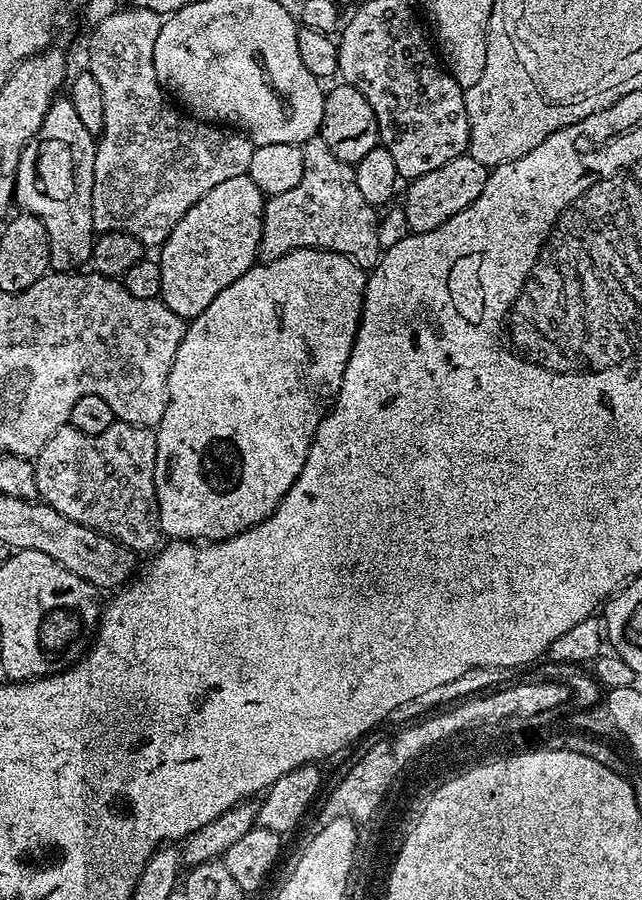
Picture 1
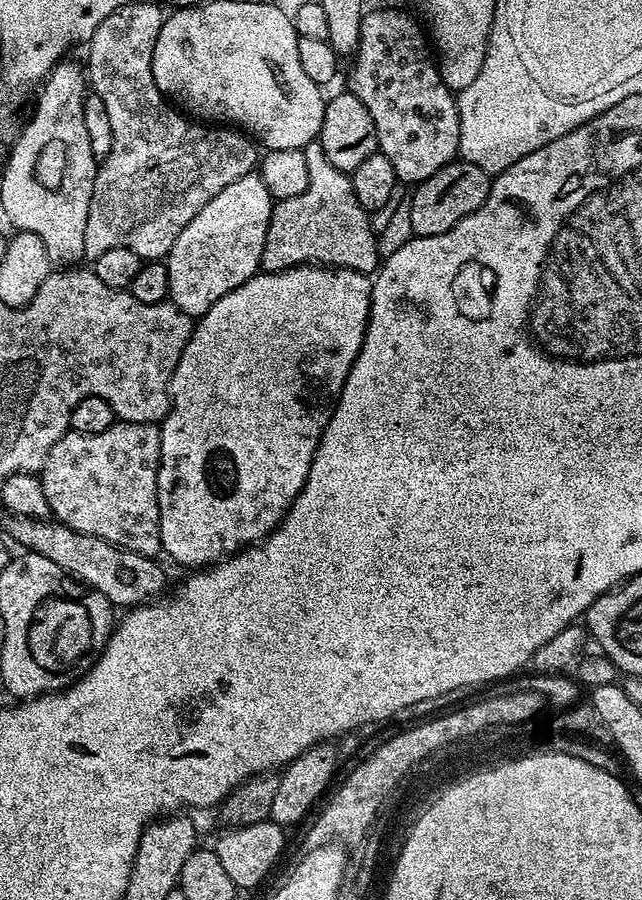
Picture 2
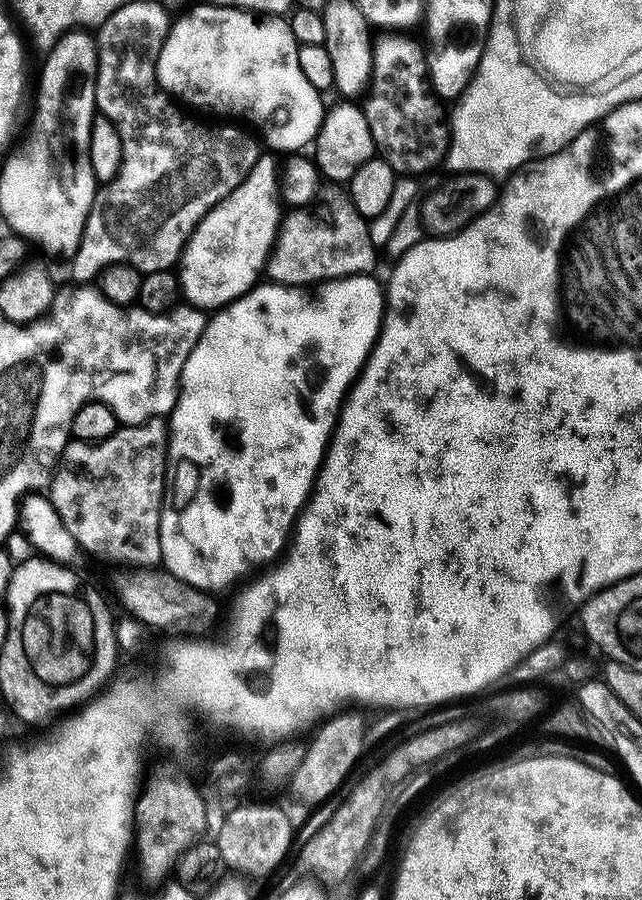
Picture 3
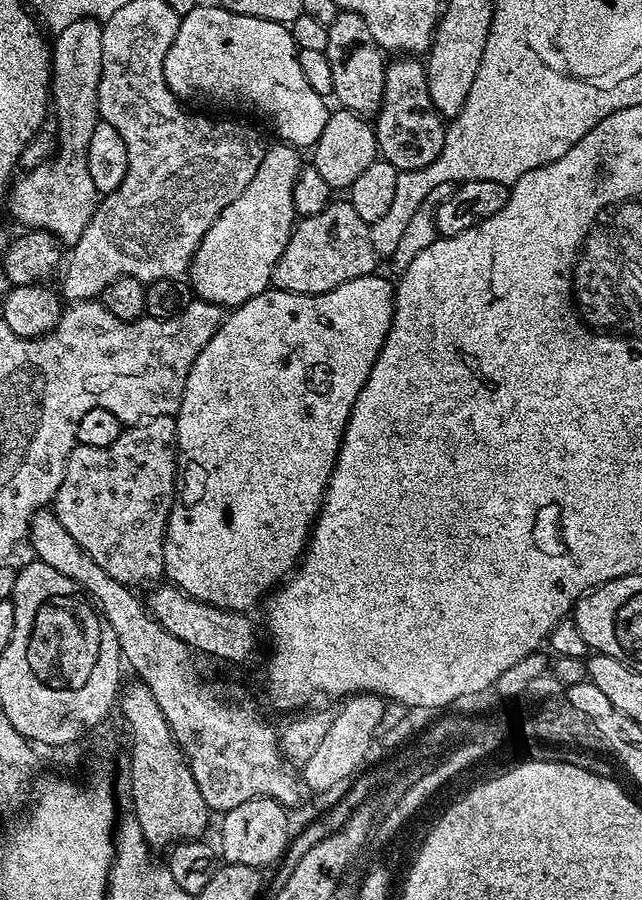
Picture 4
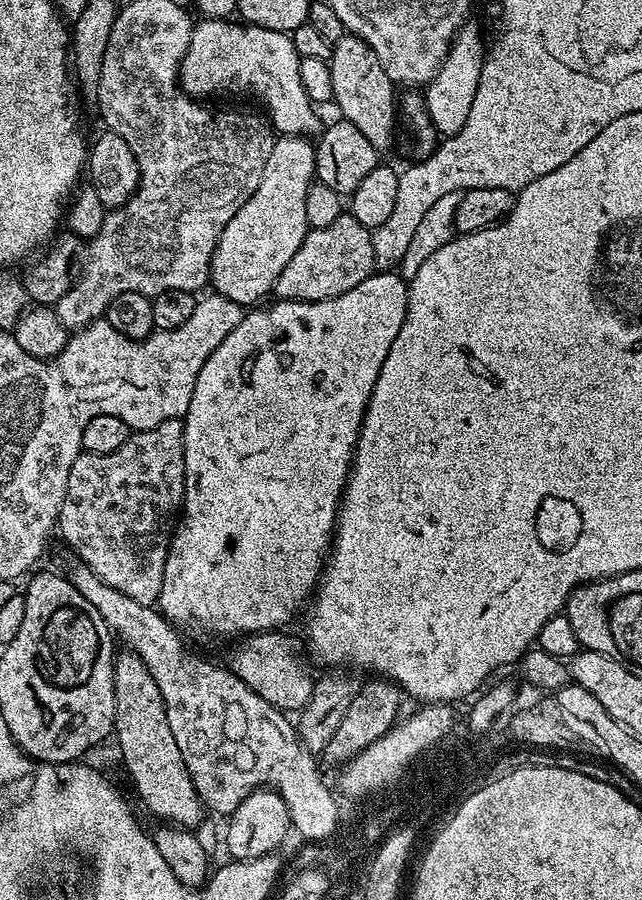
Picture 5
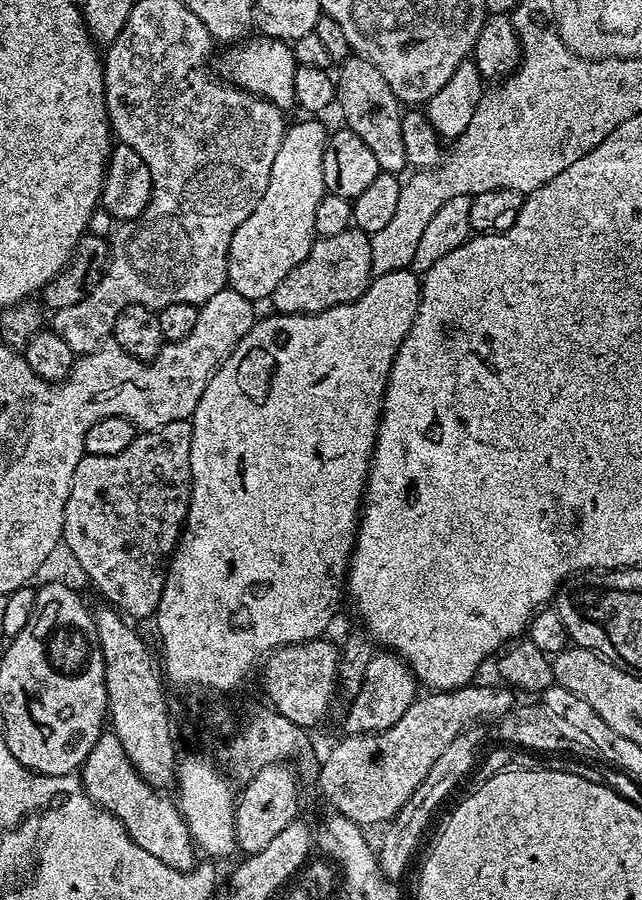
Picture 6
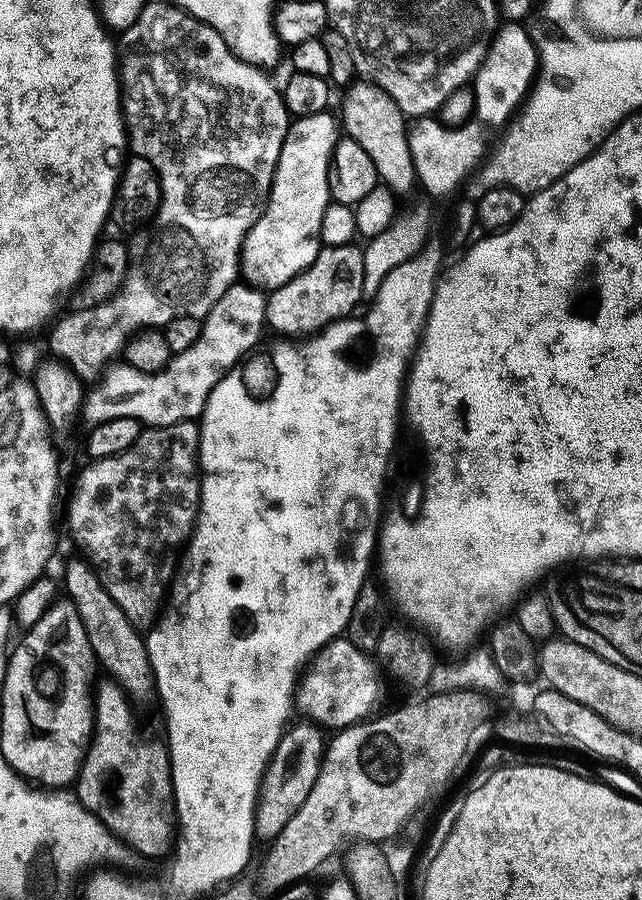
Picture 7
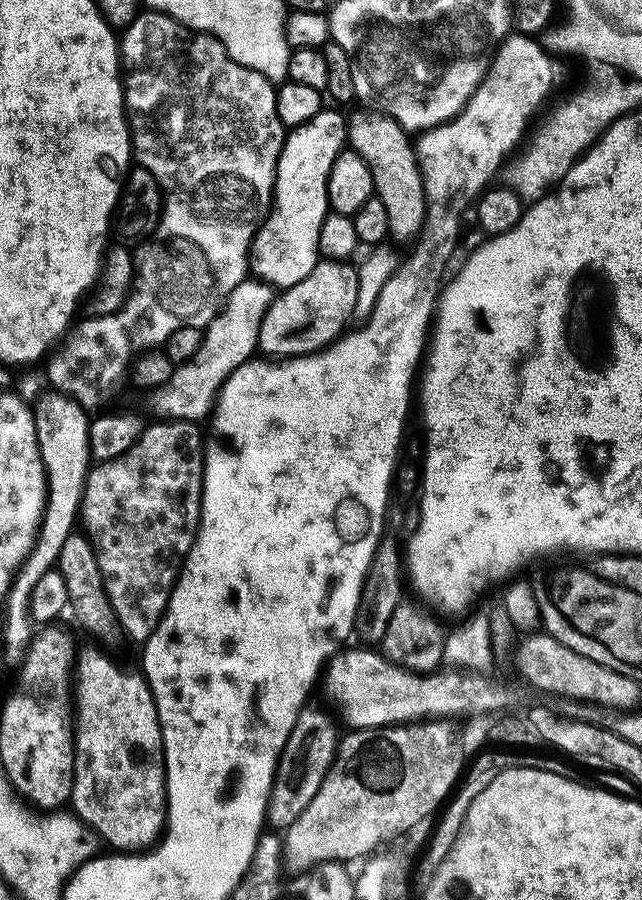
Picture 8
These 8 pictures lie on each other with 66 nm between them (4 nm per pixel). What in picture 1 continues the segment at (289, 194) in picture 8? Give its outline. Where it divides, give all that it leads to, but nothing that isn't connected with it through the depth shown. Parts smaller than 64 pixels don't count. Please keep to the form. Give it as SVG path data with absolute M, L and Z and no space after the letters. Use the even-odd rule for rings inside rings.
M247 174L238 178L226 178L226 182L214 186L206 198L194 202L186 214L175 226L172 233L166 238L166 242L158 249L158 263L160 266L160 277L162 286L160 287L159 299L164 301L165 306L174 310L186 322L191 322L226 286L238 282L246 270L250 270L253 264L257 263L260 251L260 235L262 234L262 222L264 221L264 201L266 197L258 186Z

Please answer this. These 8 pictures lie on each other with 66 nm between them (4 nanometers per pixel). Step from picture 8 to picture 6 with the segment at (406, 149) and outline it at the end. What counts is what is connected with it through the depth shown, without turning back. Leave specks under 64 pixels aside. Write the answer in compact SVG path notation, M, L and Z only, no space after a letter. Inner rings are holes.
M352 54L348 59L339 65L335 73L336 99L335 103L340 104L340 112L344 115L343 123L362 142L366 142L368 149L378 158L378 166L381 172L403 173L408 159L406 158L406 146L402 146L402 126L400 117L402 105L400 99L390 90L390 82L382 78L378 66L374 62L366 62L362 57Z

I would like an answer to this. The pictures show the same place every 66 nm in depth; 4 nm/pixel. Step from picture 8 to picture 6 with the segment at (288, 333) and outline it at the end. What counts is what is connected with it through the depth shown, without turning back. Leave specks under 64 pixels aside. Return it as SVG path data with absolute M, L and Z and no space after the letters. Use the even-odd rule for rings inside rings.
M354 226L330 238L319 237L312 243L310 254L306 254L306 258L298 262L294 270L290 270L290 274L286 274L286 278L282 278L282 282L278 282L272 291L270 304L276 307L273 309L280 314L289 312L305 316L357 300L367 290L373 275L369 237L369 233Z

